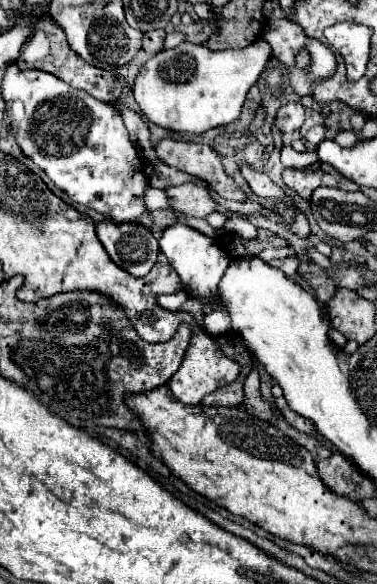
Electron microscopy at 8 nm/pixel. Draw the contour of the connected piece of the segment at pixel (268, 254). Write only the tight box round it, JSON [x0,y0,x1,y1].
[258,248,296,262]

